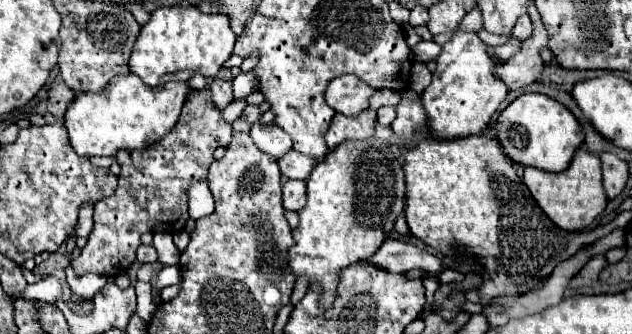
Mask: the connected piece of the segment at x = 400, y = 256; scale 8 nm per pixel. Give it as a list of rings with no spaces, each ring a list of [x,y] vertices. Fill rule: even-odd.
[[[387,239],[379,251],[367,259],[369,263],[379,263],[393,273],[405,273],[413,269],[421,269],[425,273],[425,289],[427,289],[427,307],[423,313],[429,313],[433,307],[433,293],[439,289],[437,275],[445,271],[445,265],[439,257],[421,251],[417,245],[411,245],[403,239]]]

